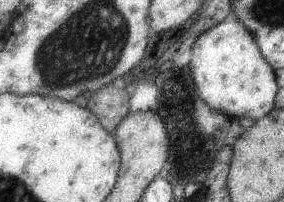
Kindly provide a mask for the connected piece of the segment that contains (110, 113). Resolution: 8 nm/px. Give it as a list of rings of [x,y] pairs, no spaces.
[[[110,83],[99,91],[87,95],[89,109],[102,121],[106,130],[114,133],[117,126],[121,123],[120,119],[128,116],[131,109],[130,94],[125,89],[118,89],[114,84]]]

